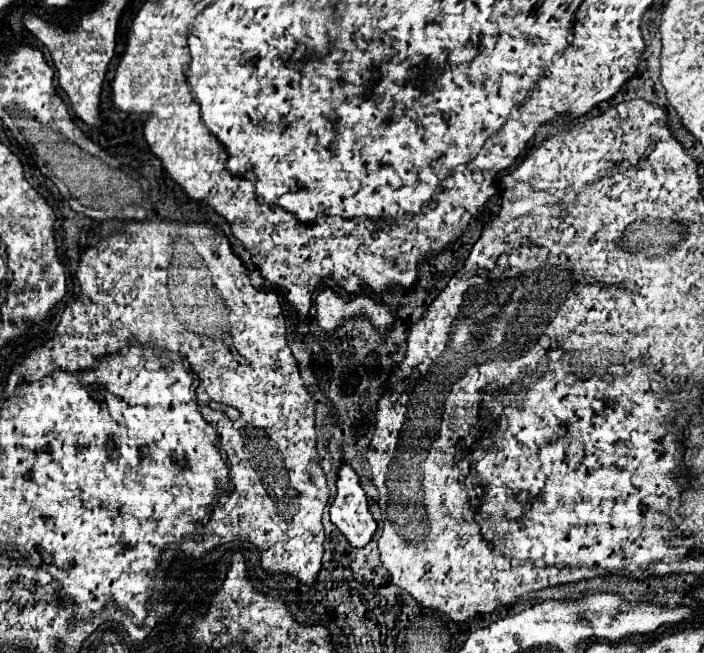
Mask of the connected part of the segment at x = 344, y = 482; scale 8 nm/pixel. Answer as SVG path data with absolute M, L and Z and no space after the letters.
M344 461L338 469L336 487L338 493L330 507L330 519L354 547L364 547L376 531L376 521L372 519L356 471L352 467L346 467Z

